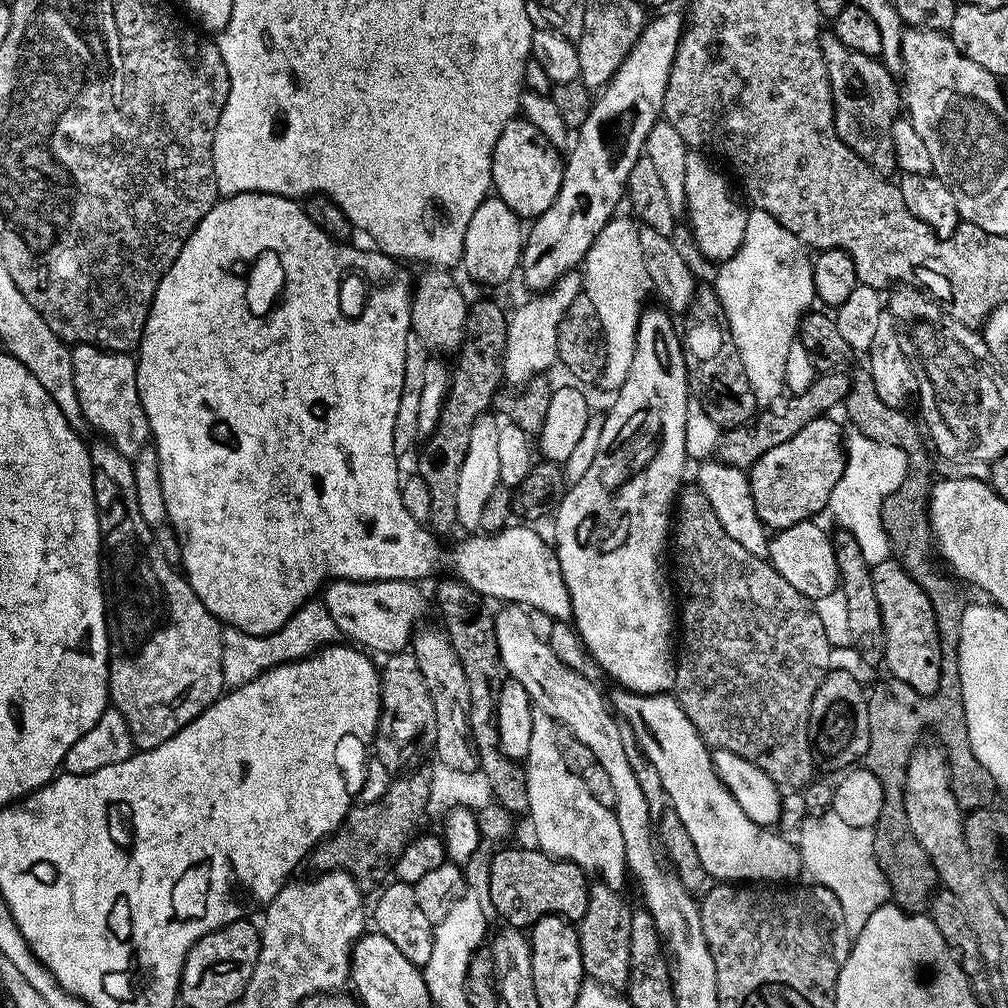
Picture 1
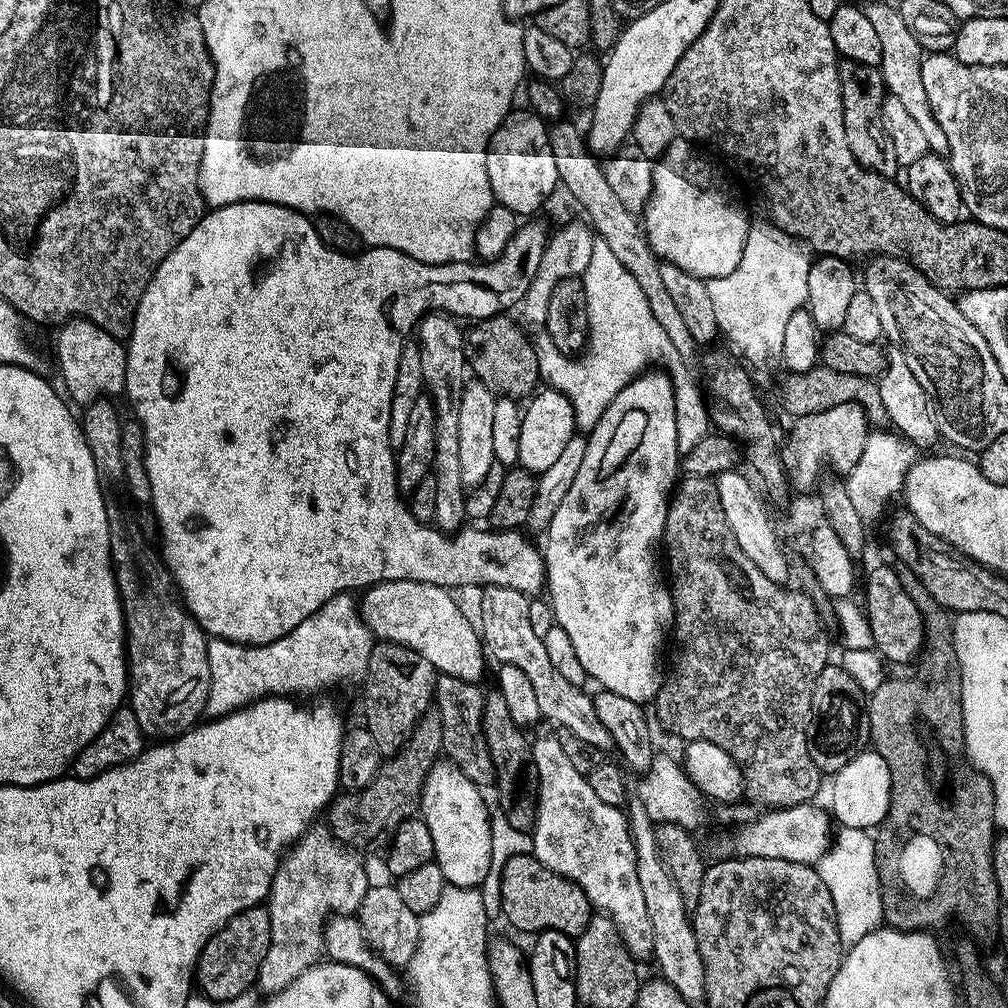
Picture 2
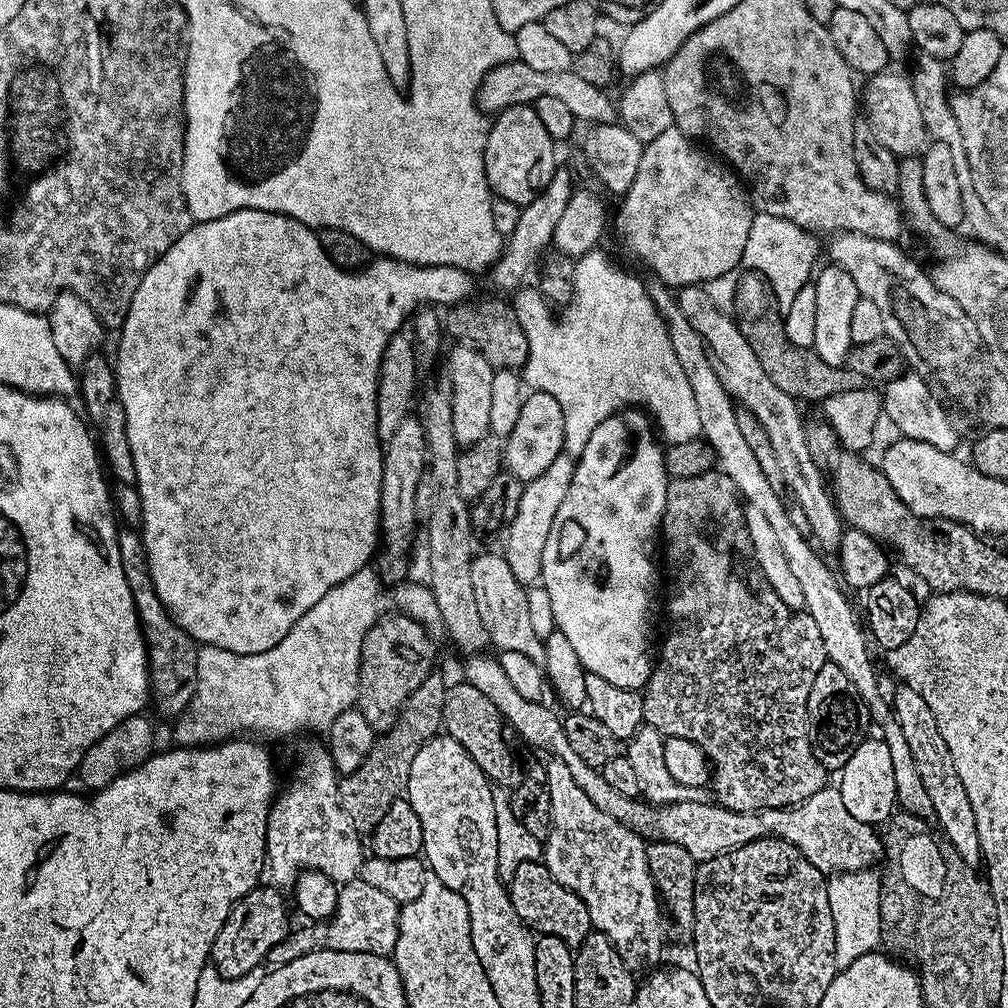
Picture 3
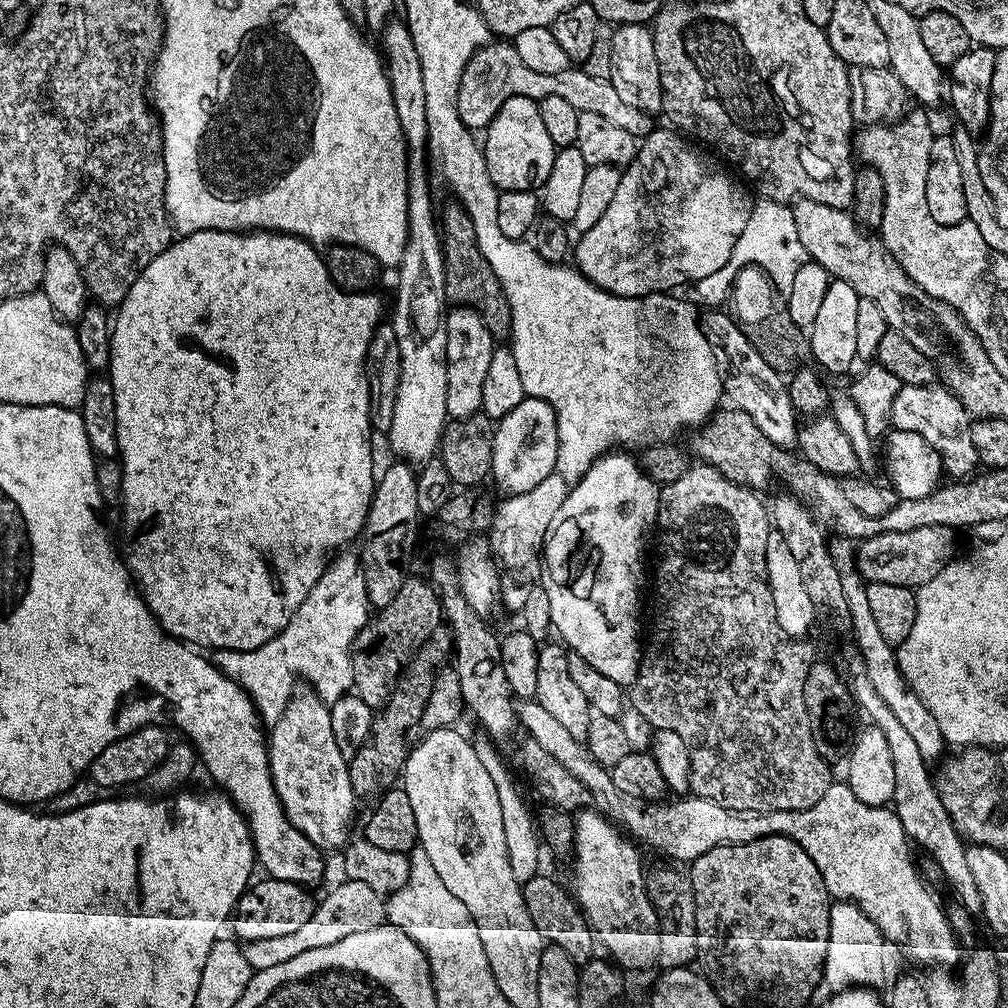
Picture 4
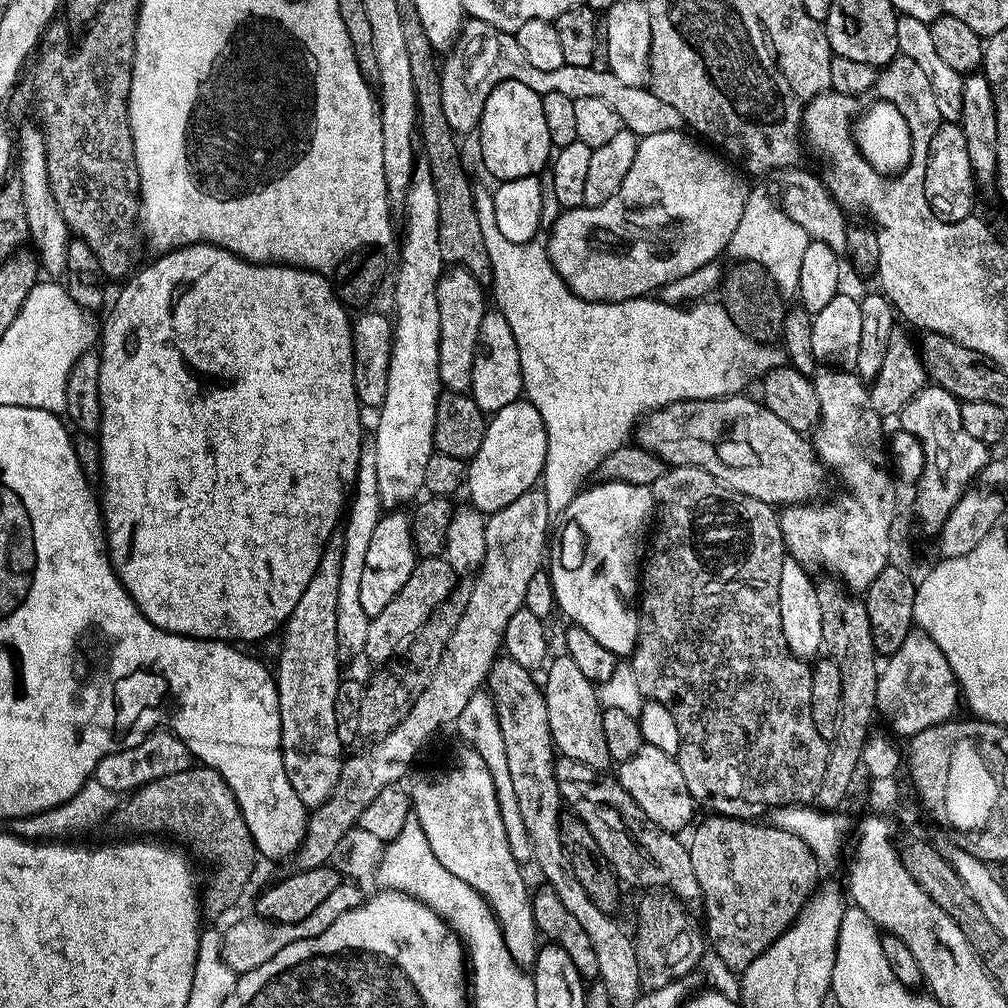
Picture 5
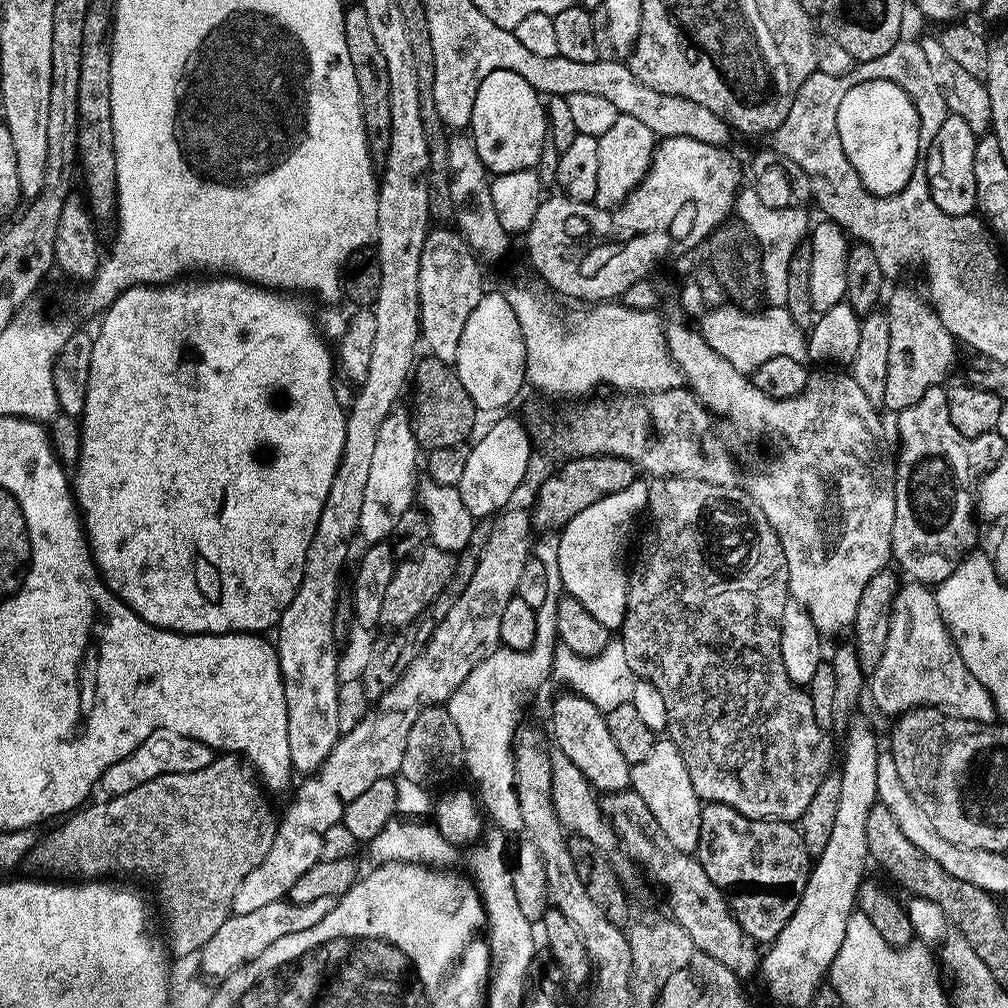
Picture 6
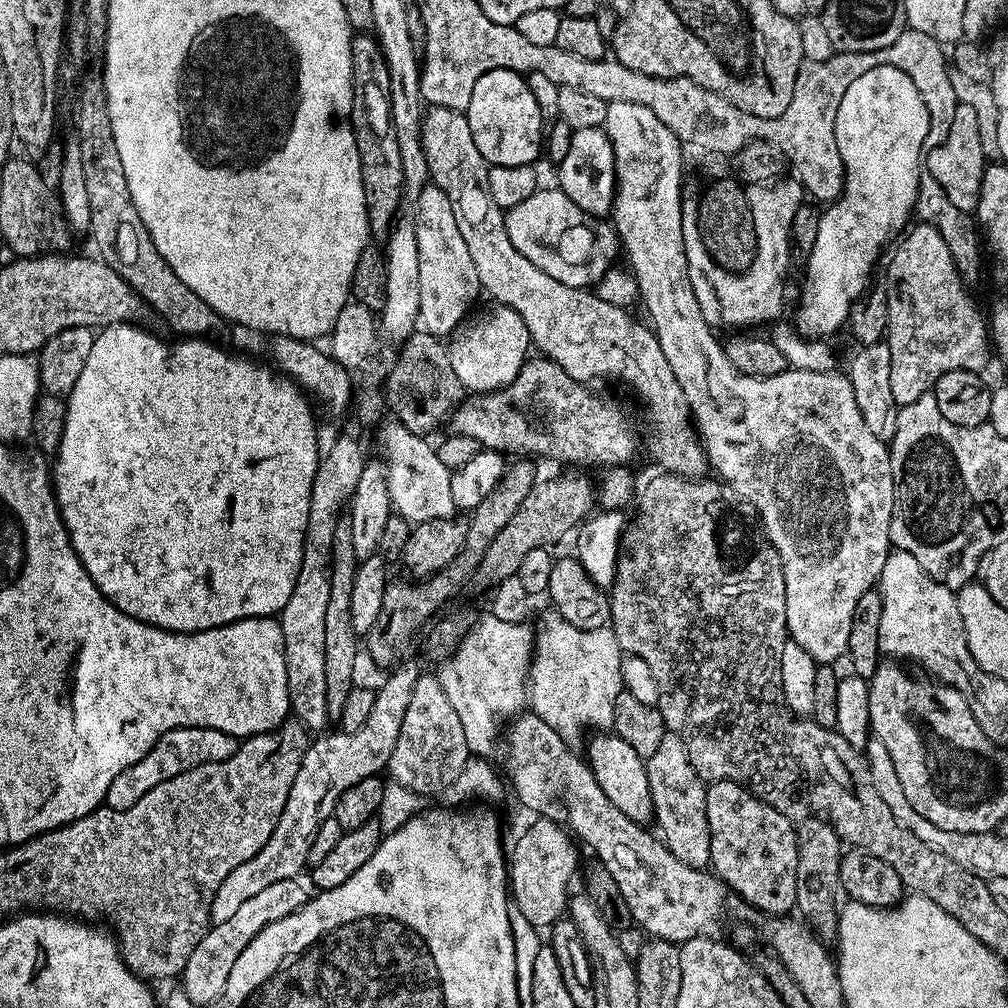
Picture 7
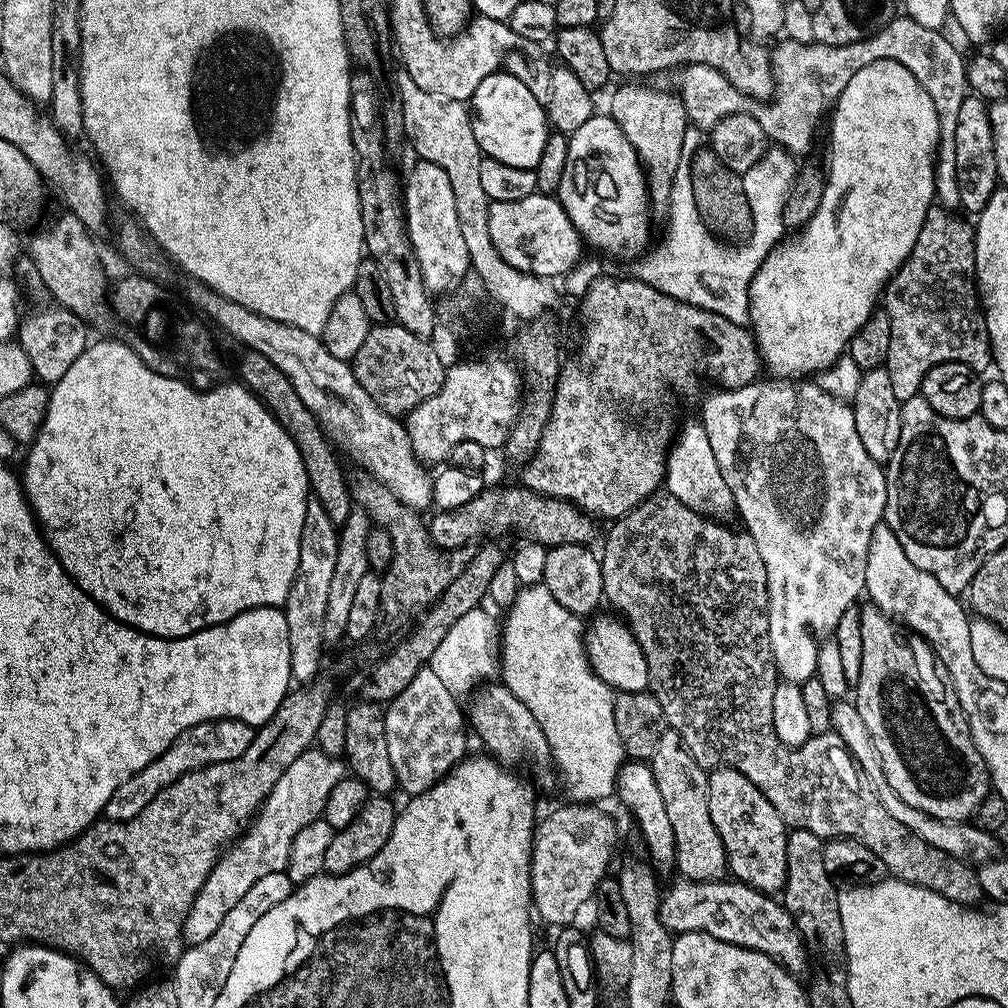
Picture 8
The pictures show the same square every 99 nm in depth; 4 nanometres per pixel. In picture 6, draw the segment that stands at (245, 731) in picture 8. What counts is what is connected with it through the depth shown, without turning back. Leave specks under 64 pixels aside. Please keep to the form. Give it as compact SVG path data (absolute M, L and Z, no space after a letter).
M159 728L146 738L146 742L138 745L122 762L114 762L102 774L98 788L104 791L105 797L121 796L134 790L134 786L142 786L142 782L150 782L150 778L158 778L162 774L190 774L194 770L202 770L210 766L214 759L214 749L198 742L189 736L178 734L174 730Z

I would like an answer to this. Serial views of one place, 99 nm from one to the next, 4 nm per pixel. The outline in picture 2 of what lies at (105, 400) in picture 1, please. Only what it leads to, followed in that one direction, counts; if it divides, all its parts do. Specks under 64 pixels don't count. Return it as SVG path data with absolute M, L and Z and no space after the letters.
M73 318L59 325L57 332L60 333L56 336L56 364L64 379L63 391L73 405L87 406L95 400L116 398L124 392L128 349L117 337L83 318Z

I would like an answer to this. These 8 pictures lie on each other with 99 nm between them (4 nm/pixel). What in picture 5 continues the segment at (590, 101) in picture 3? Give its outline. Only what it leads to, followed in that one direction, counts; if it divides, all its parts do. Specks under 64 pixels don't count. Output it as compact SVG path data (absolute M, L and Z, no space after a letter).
M465 19L460 34L456 37L456 43L445 56L448 57L442 60L442 67L439 69L442 114L446 116L446 121L456 134L475 133L479 129L482 106L490 90L494 90L494 86L498 86L503 80L517 80L525 86L530 86L530 90L541 94L566 94L566 98L571 100L602 98L602 102L607 102L618 114L621 125L638 138L675 132L682 124L678 110L662 102L662 98L652 93L651 87L625 86L624 83L618 82L618 78L614 78L610 71L603 72L569 64L558 66L558 70L537 70L536 67L530 66L530 62L526 62L526 54L522 54L513 33L500 32L481 20Z

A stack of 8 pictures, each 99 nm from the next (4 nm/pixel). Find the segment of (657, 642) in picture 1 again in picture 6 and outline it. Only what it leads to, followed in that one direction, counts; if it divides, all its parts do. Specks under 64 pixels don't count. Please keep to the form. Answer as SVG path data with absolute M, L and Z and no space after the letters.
M638 478L630 486L626 486L626 490L618 490L614 494L610 494L606 498L602 498L602 502L594 502L594 506L586 506L586 510L582 510L582 514L574 514L574 518L570 518L570 522L565 528L559 529L558 537L560 541L556 544L556 568L560 571L560 580L564 583L563 591L567 595L573 596L578 602L582 602L582 606L586 606L586 610L590 610L590 614L602 624L602 626L609 630L619 629L620 625L624 623L624 615L626 614L626 598L628 597L628 574L629 569L626 567L626 560L624 564L624 551L628 548L628 535L632 532L632 527L636 524L636 515L643 513L648 507L648 486L649 481L644 478Z

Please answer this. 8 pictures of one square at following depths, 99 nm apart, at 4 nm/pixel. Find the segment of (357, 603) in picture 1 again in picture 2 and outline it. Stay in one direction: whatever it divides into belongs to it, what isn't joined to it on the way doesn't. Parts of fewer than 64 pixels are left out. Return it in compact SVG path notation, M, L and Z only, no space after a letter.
M387 580L363 589L358 600L361 620L377 641L401 644L414 650L437 673L480 684L484 676L486 649L477 625L464 617L449 589L430 582Z

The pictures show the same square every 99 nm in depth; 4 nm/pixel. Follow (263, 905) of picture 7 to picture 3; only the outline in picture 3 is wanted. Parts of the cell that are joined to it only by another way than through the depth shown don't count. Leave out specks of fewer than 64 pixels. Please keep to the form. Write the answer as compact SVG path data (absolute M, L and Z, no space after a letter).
M359 878L347 881L339 893L336 913L326 921L328 929L324 929L324 926L308 926L312 928L293 931L288 939L278 942L278 946L268 951L267 963L272 966L288 964L307 952L317 951L324 939L328 939L327 947L333 952L373 952L376 956L391 957L400 934L401 905L396 904L394 898L388 897L384 891Z

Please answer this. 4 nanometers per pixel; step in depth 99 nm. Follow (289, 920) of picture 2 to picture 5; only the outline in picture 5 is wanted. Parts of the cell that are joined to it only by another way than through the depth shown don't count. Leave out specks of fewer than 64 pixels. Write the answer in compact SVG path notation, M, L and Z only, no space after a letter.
M336 538L329 539L324 546L324 553L318 562L318 568L314 570L314 576L310 578L310 584L306 586L306 590L302 590L302 598L298 598L298 606L294 606L294 610L290 614L290 618L284 623L282 629L282 637L284 636L284 645L280 648L280 661L277 662L276 668L274 664L274 675L276 678L276 689L278 690L278 710L280 711L280 749L282 750L282 766L286 768L286 778L290 778L290 786L294 788L294 794L298 794L298 798L304 803L305 809L315 810L321 804L327 802L332 797L332 792L336 788L336 783L340 777L340 765L342 763L342 745L338 738L338 730L336 729L336 719L334 718L334 698L338 694L338 686L342 679L340 666L336 662L336 644L338 645L338 637L336 634L336 606L338 604L338 578L342 570L342 554L344 547L341 541Z

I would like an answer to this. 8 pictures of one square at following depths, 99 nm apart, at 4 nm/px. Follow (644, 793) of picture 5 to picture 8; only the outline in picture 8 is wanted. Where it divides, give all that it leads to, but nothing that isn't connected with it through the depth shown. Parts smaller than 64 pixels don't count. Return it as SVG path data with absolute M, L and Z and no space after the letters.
M665 730L650 761L652 773L658 782L658 790L662 794L662 802L666 802L666 815L670 818L670 826L676 843L675 867L680 868L679 875L685 880L722 880L728 872L726 850L718 830L714 830L714 822L710 822L710 802L708 801L708 772L694 762L694 758L686 750L678 733Z

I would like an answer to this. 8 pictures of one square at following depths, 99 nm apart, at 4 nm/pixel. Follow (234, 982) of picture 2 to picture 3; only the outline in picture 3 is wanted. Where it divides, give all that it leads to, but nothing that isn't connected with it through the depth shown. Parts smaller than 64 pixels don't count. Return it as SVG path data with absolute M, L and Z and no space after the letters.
M257 886L251 888L237 904L232 907L222 930L212 943L211 963L226 978L240 978L250 970L261 967L267 961L268 951L278 942L288 939L288 908L281 893L275 887Z

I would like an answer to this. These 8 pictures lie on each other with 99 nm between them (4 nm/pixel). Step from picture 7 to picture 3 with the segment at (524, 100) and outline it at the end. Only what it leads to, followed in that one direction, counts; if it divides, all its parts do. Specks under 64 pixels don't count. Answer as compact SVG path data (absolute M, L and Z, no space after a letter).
M515 104L505 108L491 121L486 138L484 169L489 188L506 202L521 206L534 202L534 198L546 190L550 178L556 173L556 148L550 134L546 134L542 127L533 105Z

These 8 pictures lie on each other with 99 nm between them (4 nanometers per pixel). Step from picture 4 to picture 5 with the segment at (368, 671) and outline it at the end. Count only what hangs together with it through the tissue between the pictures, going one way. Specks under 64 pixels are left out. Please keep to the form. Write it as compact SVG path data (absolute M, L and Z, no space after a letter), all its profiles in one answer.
M440 556L421 559L406 584L402 586L402 590L398 590L398 594L391 598L386 608L382 610L382 614L369 619L366 642L362 645L365 658L373 660L376 666L387 665L395 657L392 655L399 650L400 643L415 637L418 626L422 626L426 622L430 614L434 613L435 608L457 584L457 573L452 571L447 560Z

